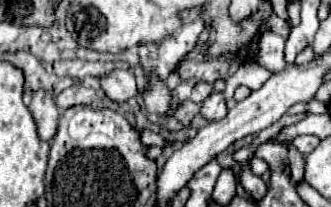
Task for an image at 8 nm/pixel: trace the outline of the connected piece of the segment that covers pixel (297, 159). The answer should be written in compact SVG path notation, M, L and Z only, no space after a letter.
M290 145L290 153L288 153L288 161L290 161L290 177L294 183L302 183L302 175L304 175L304 157Z

